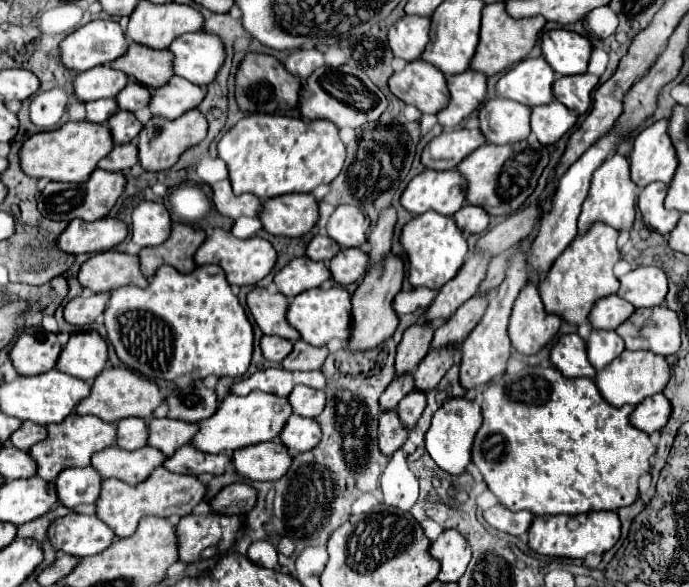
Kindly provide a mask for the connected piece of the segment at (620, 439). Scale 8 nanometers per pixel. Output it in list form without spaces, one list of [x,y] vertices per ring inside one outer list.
[[[525,367],[519,373],[505,373],[499,377],[497,383],[487,385],[487,389],[483,391],[483,425],[475,435],[473,447],[471,447],[471,459],[475,463],[475,467],[481,471],[487,487],[499,497],[501,505],[505,505],[511,511],[531,511],[533,515],[555,515],[555,513],[565,513],[565,515],[575,515],[575,513],[587,513],[587,511],[599,511],[599,509],[607,509],[607,511],[615,511],[619,507],[631,505],[637,499],[637,479],[649,471],[651,467],[651,457],[655,453],[655,445],[651,443],[649,435],[639,431],[637,427],[633,427],[629,423],[629,415],[633,411],[631,405],[623,405],[623,407],[613,407],[609,405],[593,379],[589,377],[565,377],[559,369],[555,367]]]

